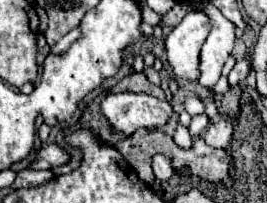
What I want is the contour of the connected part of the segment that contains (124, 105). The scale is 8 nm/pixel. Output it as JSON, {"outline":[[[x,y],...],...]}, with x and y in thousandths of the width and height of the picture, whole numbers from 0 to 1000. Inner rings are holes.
{"outline":[[[449,453],[390,473],[382,552],[434,640],[494,670],[517,631],[614,621],[644,562],[644,522],[562,463]]]}

